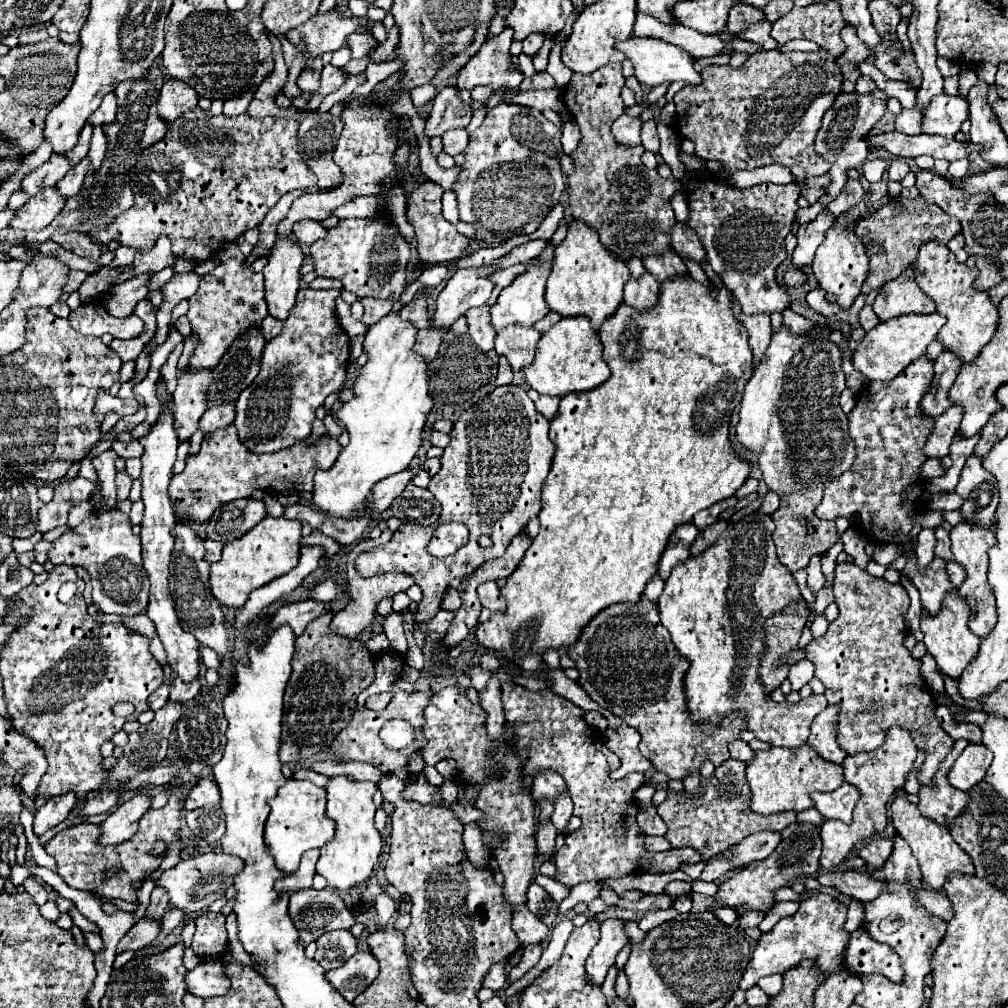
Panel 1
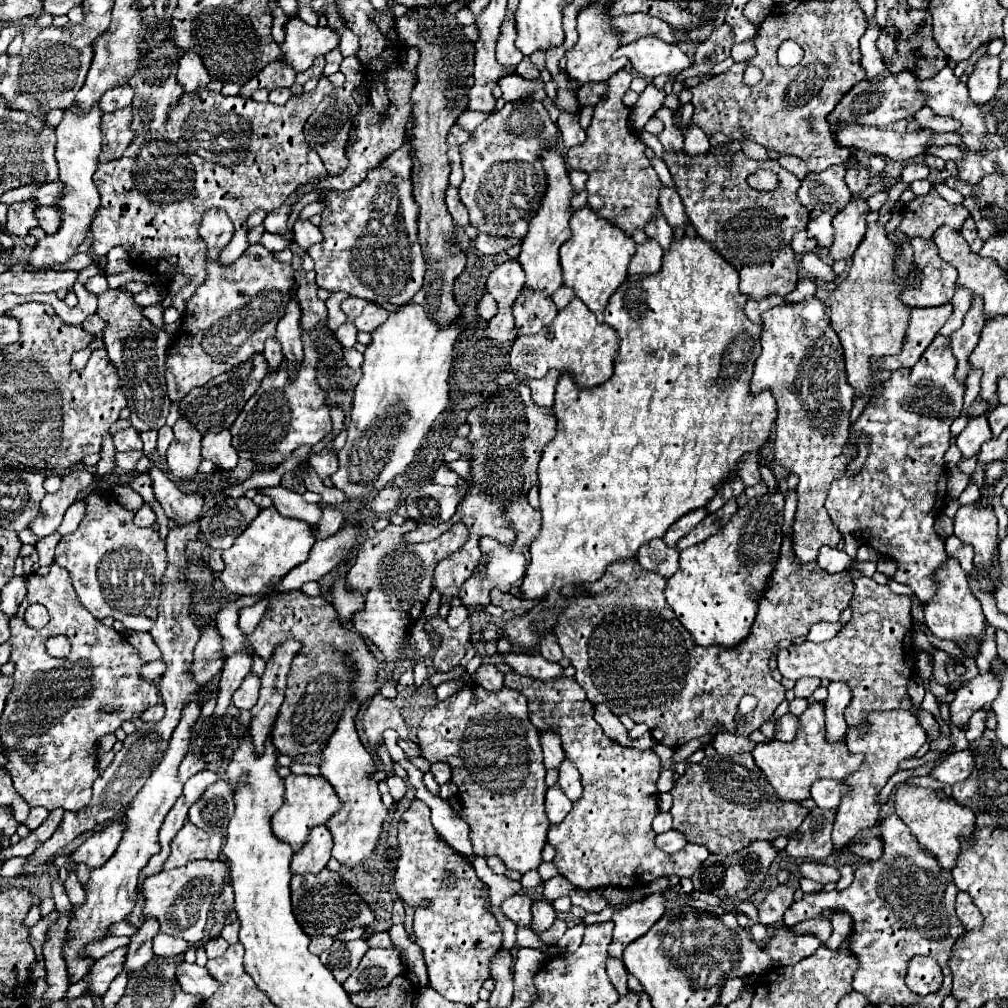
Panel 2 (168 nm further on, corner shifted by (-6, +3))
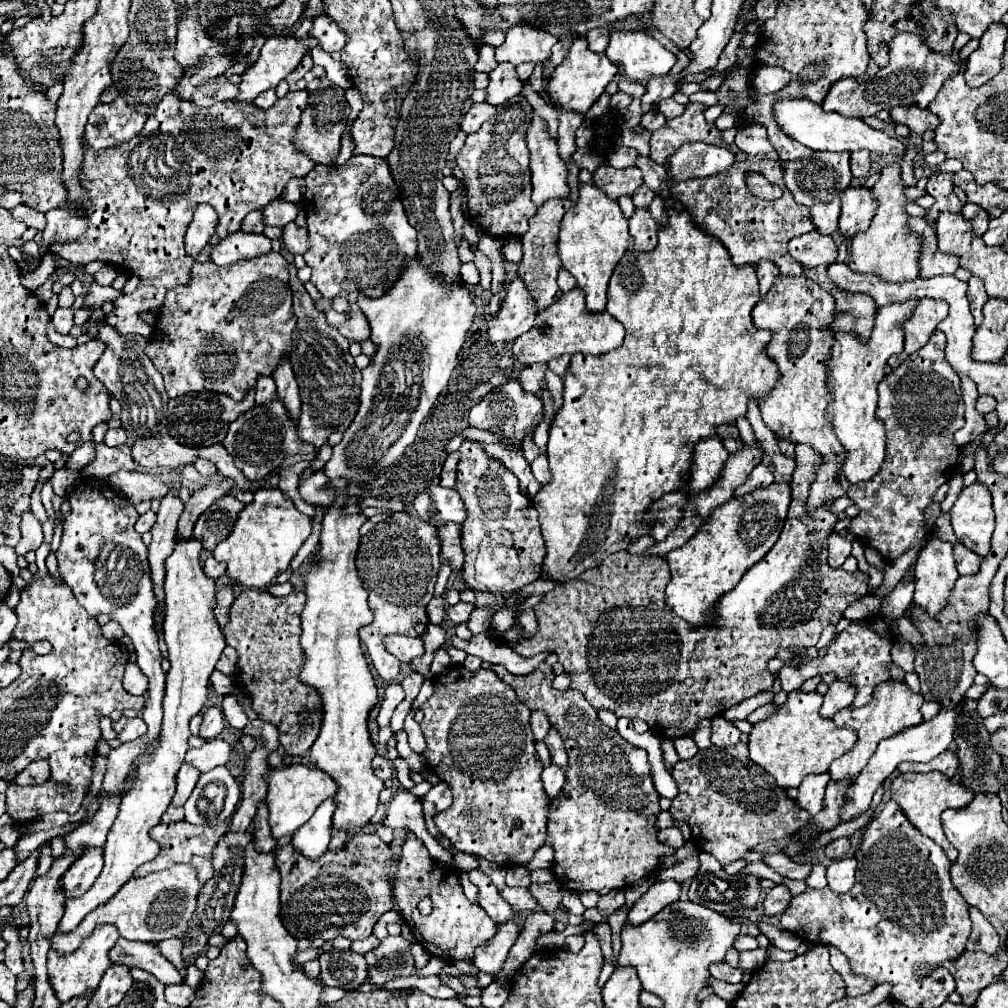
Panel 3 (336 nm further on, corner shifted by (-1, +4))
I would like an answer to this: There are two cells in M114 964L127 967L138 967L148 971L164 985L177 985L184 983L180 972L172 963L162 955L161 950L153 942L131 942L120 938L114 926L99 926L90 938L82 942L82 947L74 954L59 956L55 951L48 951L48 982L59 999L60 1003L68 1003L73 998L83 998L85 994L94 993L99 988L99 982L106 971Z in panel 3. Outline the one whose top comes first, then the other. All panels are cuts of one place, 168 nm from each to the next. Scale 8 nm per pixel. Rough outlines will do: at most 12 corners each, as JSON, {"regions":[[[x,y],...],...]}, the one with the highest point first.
{"regions":[[[99,926],[74,954],[48,951],[61,1004],[99,988],[114,965],[116,927]],[[119,938],[113,964],[148,971],[166,986],[184,983],[153,942]]]}

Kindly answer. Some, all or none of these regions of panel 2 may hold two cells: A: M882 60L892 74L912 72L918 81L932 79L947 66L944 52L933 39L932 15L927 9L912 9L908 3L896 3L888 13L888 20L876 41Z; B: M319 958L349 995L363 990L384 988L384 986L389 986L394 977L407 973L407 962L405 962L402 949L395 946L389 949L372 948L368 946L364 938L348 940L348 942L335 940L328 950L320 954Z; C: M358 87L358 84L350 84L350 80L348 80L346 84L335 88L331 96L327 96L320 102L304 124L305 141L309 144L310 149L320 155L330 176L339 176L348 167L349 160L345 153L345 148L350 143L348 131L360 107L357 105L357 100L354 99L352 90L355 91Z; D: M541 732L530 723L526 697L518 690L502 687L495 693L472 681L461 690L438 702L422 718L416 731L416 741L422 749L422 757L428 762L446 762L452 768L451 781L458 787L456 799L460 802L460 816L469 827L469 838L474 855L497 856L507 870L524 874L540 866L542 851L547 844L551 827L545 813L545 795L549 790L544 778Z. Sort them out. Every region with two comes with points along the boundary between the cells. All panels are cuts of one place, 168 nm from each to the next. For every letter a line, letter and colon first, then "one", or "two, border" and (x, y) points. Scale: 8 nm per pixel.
A: one
B: two, border (369, 947), (359, 959), (358, 965), (342, 983)
C: one
D: one

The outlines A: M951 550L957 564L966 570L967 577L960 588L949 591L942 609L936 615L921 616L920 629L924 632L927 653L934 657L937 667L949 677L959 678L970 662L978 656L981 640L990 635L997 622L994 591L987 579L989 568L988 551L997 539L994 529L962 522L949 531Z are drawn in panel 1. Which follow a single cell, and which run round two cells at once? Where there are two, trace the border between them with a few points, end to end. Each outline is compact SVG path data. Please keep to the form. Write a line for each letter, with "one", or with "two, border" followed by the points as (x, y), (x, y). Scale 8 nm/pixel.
A: two, border (957, 588), (957, 593), (966, 602), (970, 610), (967, 626), (980, 640)

